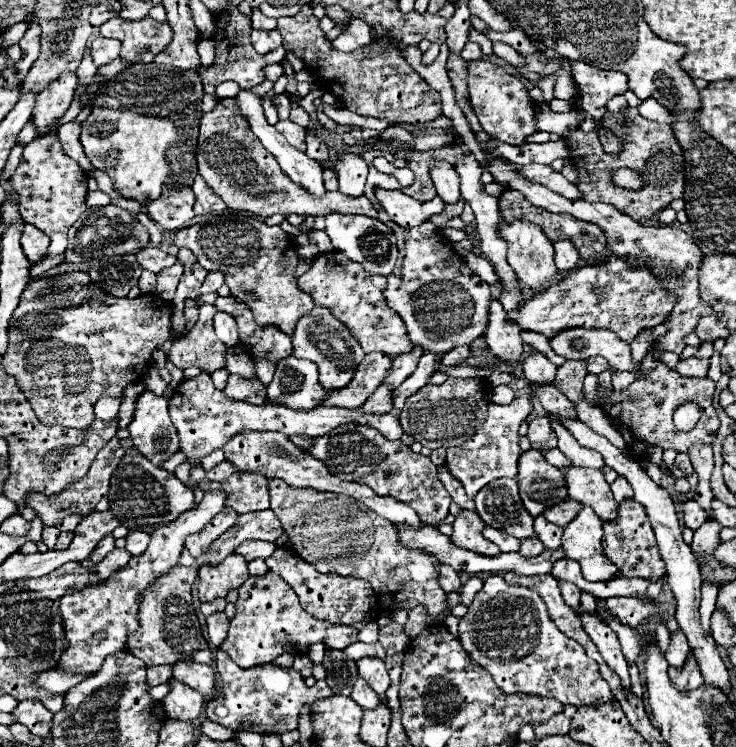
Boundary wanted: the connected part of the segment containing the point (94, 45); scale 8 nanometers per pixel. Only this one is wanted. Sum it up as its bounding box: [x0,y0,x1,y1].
[91,38,121,66]

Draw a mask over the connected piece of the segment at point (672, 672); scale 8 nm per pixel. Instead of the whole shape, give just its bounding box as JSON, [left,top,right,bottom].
[669,656,703,690]

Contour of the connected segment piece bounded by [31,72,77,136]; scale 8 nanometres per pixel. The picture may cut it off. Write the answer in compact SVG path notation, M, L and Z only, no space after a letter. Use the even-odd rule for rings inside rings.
M65 72L47 90L37 94L31 122L37 128L39 136L57 132L57 122L67 112L67 108L69 108L69 104L73 100L75 86L77 86L77 76Z

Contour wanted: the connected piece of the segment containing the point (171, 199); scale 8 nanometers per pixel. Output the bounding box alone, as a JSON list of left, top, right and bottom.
[145,186,195,230]

